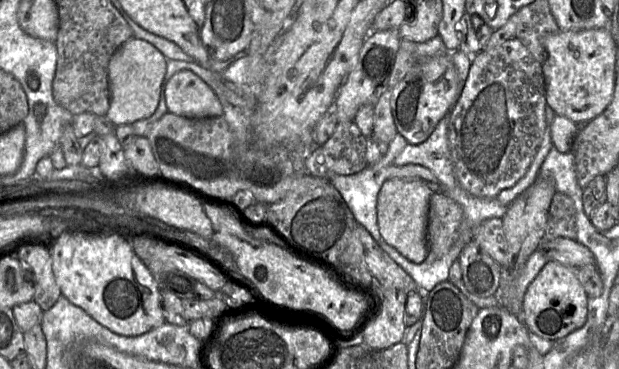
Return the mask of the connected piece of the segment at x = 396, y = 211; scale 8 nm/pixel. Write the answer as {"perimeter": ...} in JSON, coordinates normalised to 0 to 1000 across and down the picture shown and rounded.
{"perimeter":[[[643,482],[625,485],[611,523],[609,604],[617,650],[669,713],[683,710],[691,691],[688,629],[696,528],[685,496]]]}

